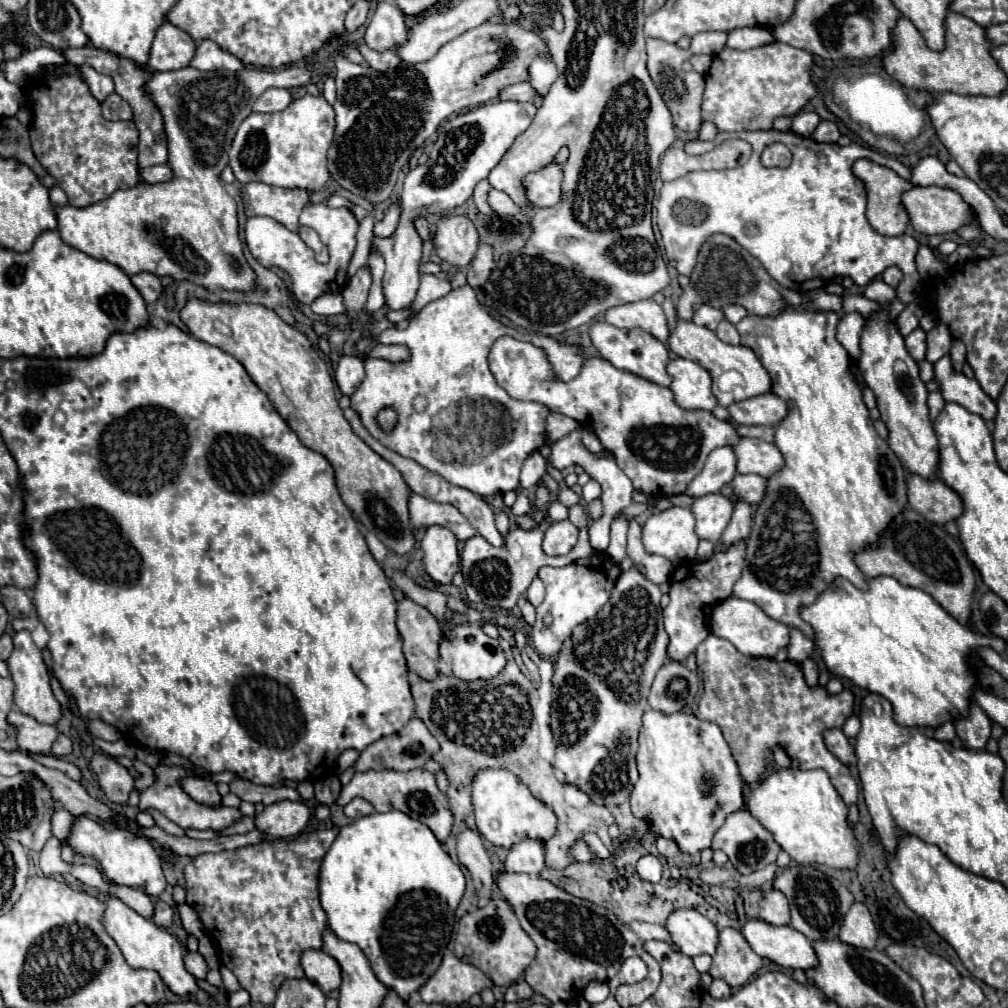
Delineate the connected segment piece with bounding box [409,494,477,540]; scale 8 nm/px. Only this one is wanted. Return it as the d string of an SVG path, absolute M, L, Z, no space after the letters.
M419 494L409 496L409 514L411 514L411 524L415 528L427 528L433 524L447 526L457 536L457 540L469 540L471 536L477 534L477 530L455 506L433 502Z

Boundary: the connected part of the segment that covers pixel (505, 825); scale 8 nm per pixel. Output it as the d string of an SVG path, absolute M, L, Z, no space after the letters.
M481 770L473 778L473 810L479 832L499 848L511 848L513 844L533 838L547 842L557 834L557 816L551 806L531 794L531 790L509 770Z

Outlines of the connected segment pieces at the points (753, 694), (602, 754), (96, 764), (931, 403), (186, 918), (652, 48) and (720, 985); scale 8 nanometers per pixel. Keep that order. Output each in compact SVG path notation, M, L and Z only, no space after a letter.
M715 634L697 646L695 658L697 668L703 672L703 696L699 700L697 718L721 728L745 784L755 784L773 762L775 748L783 748L789 758L799 762L799 768L827 770L847 806L857 802L857 780L823 742L825 730L843 728L845 720L853 714L855 694L851 690L829 694L825 686L809 688L797 662L745 658L731 642Z
M635 566L623 572L615 582L615 590L609 602L611 606L603 608L595 616L595 620L579 624L573 630L573 636L567 638L567 642L563 644L563 650L555 658L553 688L548 688L540 677L539 684L533 684L529 692L531 706L552 706L551 730L557 744L555 766L567 776L569 784L581 788L591 796L593 802L605 806L627 802L637 782L635 754L639 750L641 718L649 706L647 696L651 682L667 658L667 632L663 630L663 610L659 598L661 590L657 588L657 584L647 580Z
M103 752L93 756L91 768L97 774L97 782L105 796L113 804L127 804L129 794L133 790L133 776L127 772L127 768L119 766Z
M939 390L929 394L927 406L929 406L929 414L931 414L931 418L935 420L935 418L937 418L937 414L939 414L939 410L945 406L945 400L943 400L943 396L941 396L941 392L939 392Z
M186 903L179 905L176 908L186 932L194 935L197 939L202 938L205 932L197 913Z
M647 40L647 70L659 88L659 94L673 114L673 124L685 132L697 132L701 126L701 94L705 88L705 76L699 72L685 72L681 64L691 58L691 50L683 50L677 44L663 40Z
M715 978L713 984L709 986L709 994L711 994L713 998L729 998L729 996L731 996L731 988L727 986L727 982Z

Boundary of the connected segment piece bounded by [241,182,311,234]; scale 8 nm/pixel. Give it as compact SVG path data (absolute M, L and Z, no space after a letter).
M249 182L241 190L245 214L251 216L269 216L281 224L285 224L289 230L305 232L299 226L299 212L309 202L311 192L301 188L277 188L267 186L263 182Z

